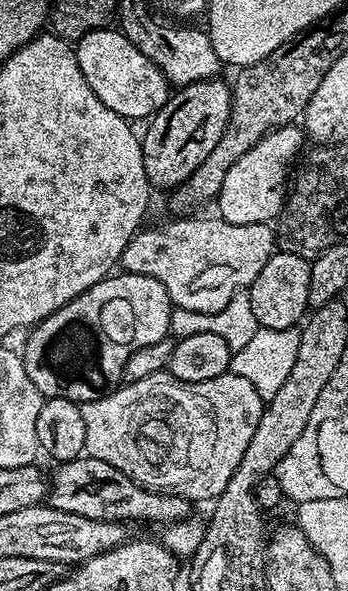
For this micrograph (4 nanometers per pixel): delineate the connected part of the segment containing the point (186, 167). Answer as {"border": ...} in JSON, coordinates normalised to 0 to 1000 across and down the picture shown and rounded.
{"border":[[[635,132],[572,135],[526,144],[483,164],[483,174],[451,186],[422,205],[425,218],[408,223],[408,267],[420,301],[440,320],[503,321],[529,311],[592,274],[603,254],[626,247],[655,212],[667,186],[667,151],[658,137]]]}

